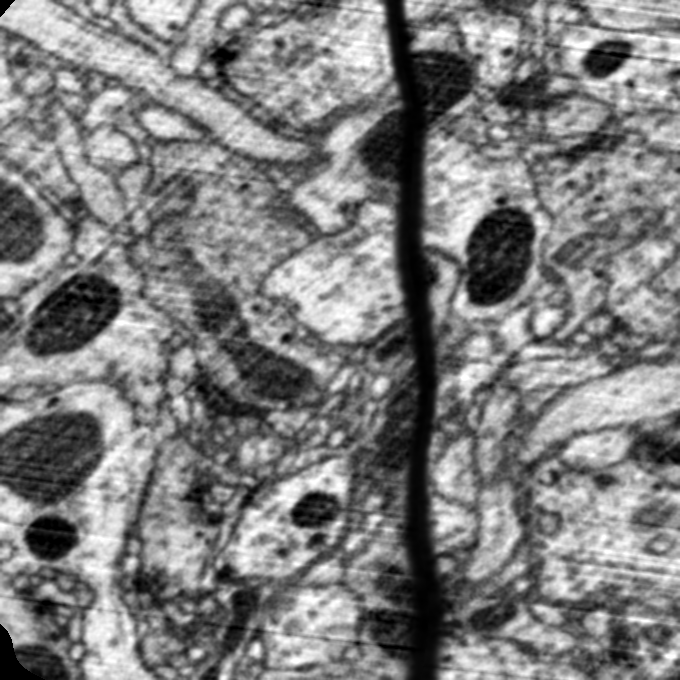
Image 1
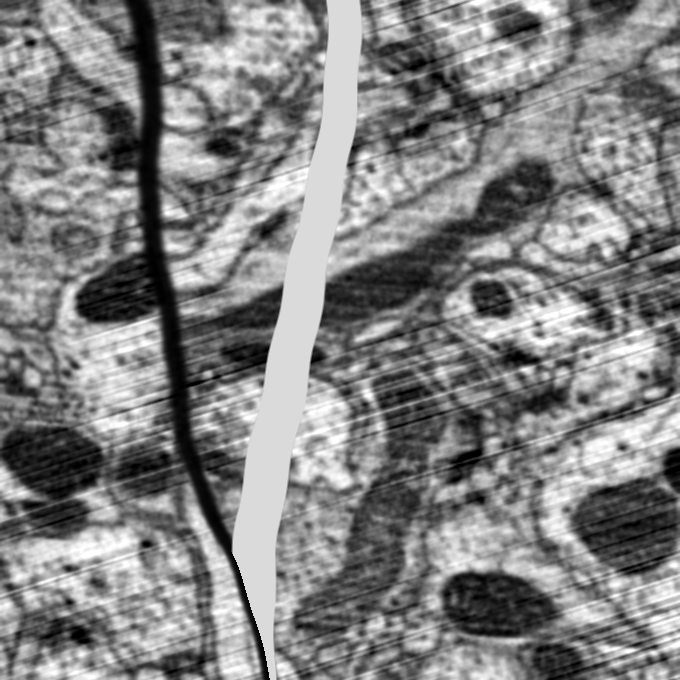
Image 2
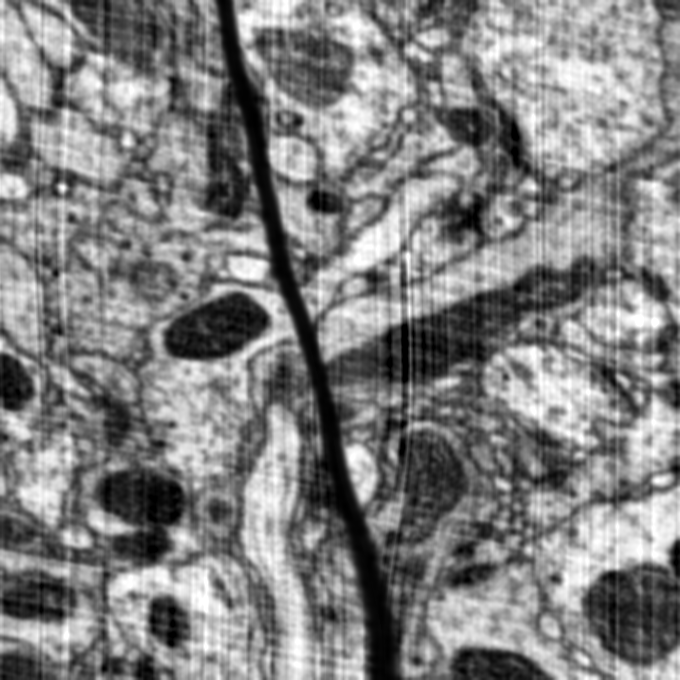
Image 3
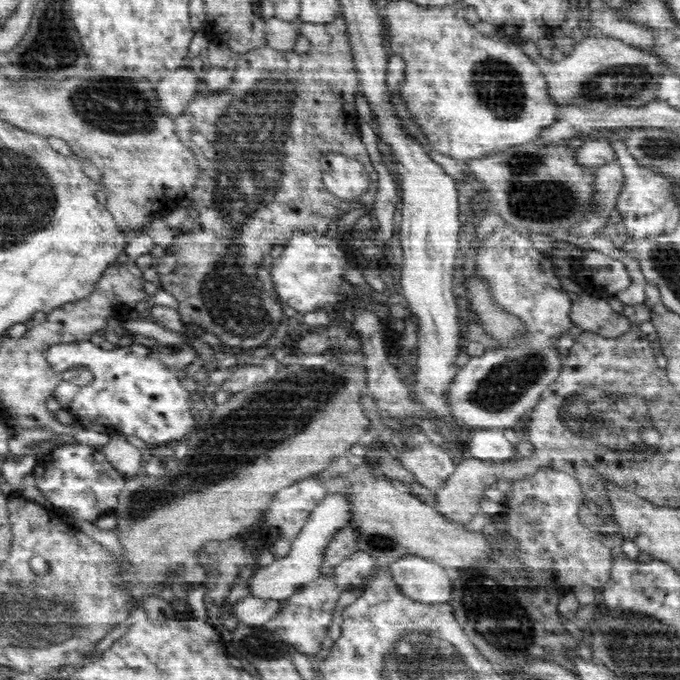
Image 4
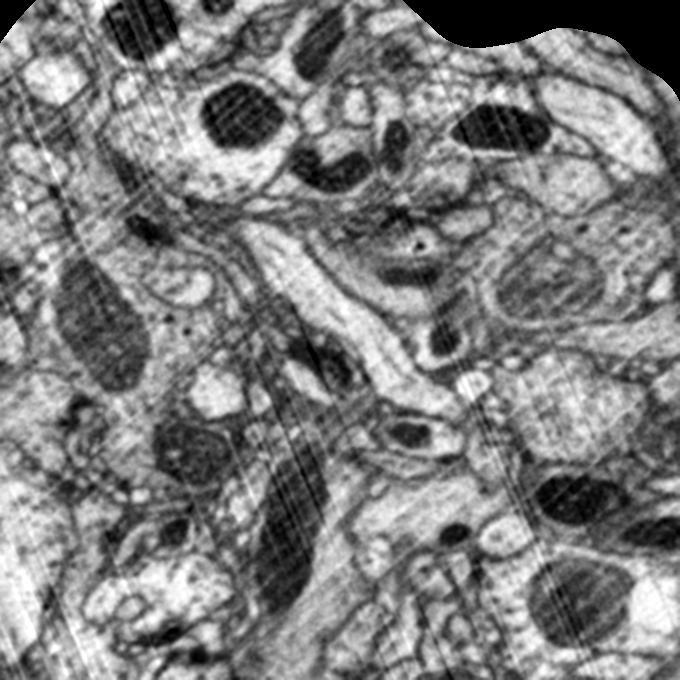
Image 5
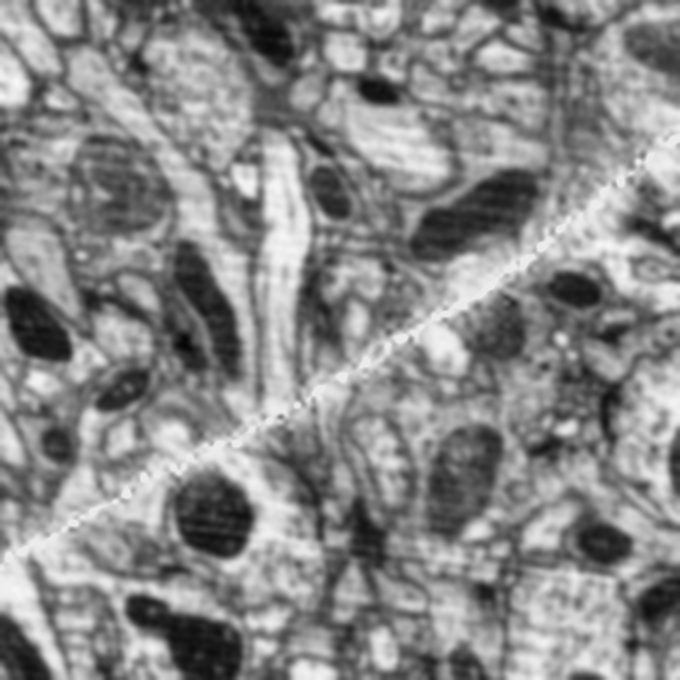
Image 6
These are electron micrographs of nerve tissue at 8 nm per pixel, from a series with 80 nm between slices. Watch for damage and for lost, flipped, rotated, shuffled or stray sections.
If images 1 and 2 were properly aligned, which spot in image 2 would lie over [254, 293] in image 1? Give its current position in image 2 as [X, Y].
[353, 487]

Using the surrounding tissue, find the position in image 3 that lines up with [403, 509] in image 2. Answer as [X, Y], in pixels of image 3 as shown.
[404, 576]

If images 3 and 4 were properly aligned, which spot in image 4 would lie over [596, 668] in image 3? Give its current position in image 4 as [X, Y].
[40, 135]

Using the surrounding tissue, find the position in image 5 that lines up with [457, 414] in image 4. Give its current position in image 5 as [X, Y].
[430, 382]

